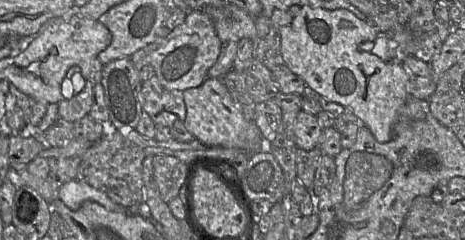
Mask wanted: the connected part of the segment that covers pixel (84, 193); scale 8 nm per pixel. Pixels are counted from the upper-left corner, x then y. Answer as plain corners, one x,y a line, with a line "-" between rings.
77,178
65,184
58,190
60,199
69,209
77,210
86,201
96,202
108,210
126,210
112,201
109,196

